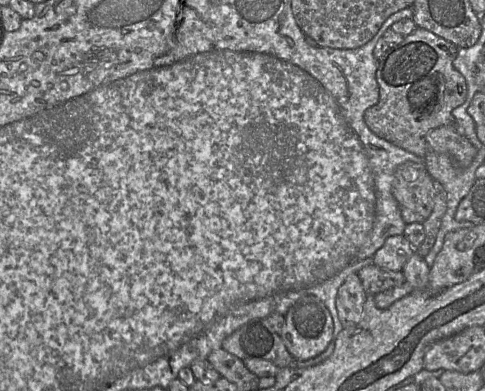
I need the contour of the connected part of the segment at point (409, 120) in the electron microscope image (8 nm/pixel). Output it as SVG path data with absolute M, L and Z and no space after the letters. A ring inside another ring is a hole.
M416 27L378 61L379 98L364 113L367 127L377 136L424 159L429 131L454 123L452 111L467 98L467 83L454 68L458 47L436 34Z

